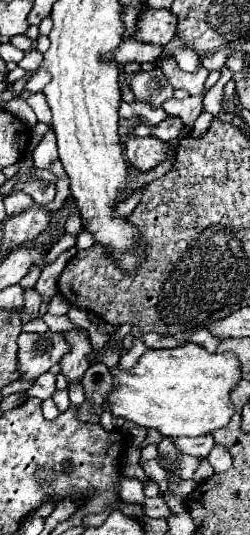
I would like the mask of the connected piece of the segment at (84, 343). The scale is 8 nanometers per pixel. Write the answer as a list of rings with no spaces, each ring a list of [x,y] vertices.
[[[71,331],[71,333],[65,333],[67,341],[73,345],[71,351],[61,359],[61,373],[67,377],[67,383],[73,385],[73,383],[79,383],[83,379],[83,373],[85,369],[89,367],[89,353],[93,351],[91,349],[91,343],[89,343],[89,337],[85,331],[77,333],[77,331]]]

